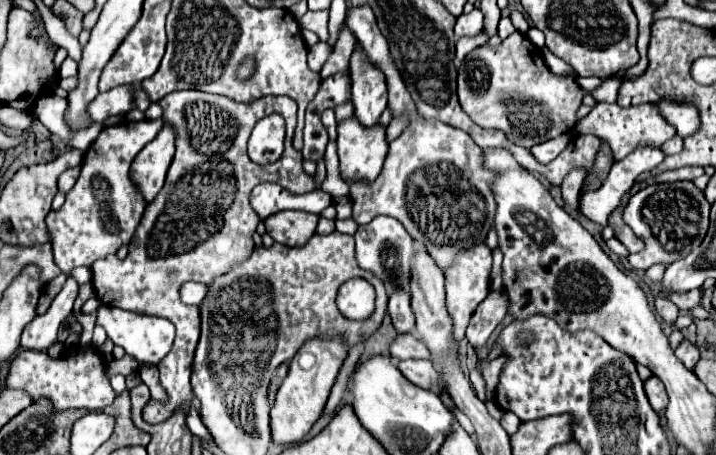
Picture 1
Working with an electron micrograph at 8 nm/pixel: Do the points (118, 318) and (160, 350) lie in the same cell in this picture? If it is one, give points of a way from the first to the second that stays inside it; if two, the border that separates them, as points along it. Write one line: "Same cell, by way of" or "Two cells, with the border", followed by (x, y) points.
Same cell, by way of (150, 332)

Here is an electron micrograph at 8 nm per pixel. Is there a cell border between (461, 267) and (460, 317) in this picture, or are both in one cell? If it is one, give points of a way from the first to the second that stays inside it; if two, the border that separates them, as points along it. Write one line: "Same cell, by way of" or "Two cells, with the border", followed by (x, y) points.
Same cell, by way of (463, 292)

